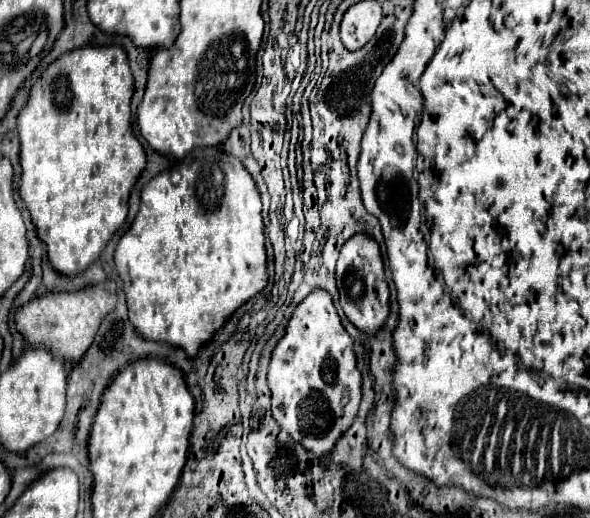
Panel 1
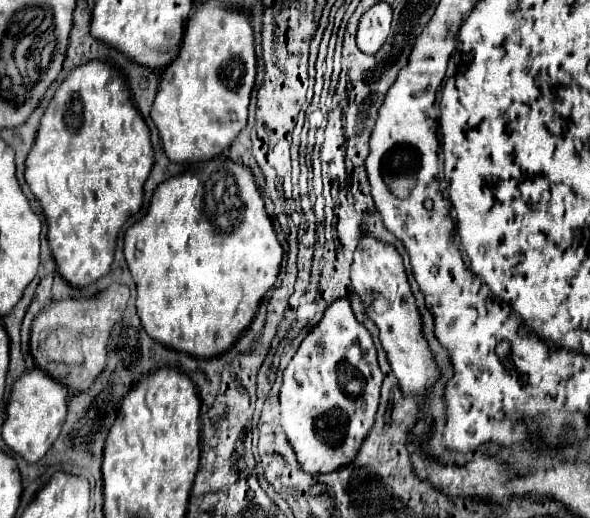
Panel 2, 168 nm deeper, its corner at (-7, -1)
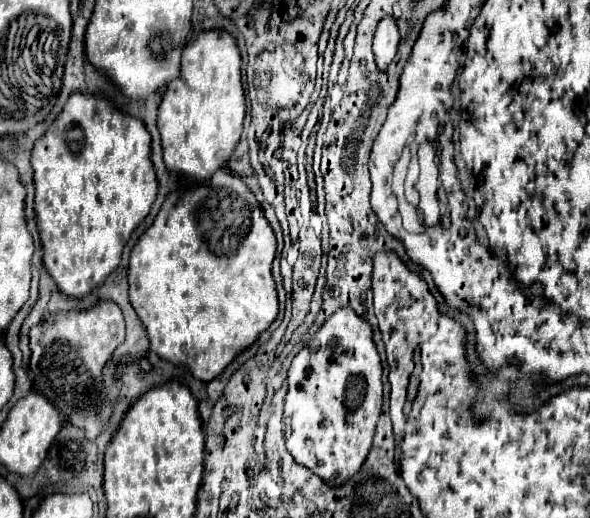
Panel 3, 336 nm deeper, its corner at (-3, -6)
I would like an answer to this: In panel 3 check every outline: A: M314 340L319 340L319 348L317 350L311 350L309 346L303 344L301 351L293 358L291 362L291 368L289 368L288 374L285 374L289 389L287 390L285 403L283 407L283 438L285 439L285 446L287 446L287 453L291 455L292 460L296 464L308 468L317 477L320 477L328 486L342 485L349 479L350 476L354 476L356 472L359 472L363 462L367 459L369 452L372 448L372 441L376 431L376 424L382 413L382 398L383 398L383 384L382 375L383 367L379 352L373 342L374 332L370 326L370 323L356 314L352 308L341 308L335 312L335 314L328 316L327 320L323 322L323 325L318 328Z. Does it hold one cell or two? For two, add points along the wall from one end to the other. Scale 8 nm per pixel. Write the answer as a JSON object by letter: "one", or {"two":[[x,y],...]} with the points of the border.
{"A":"one"}

